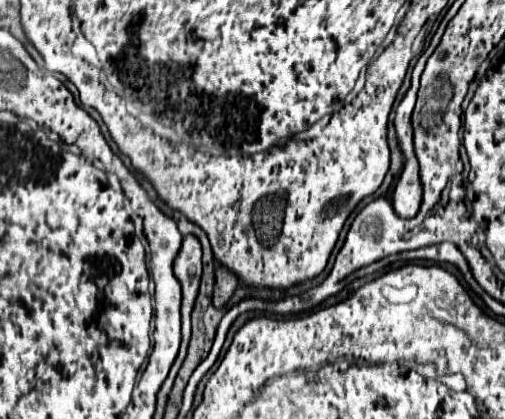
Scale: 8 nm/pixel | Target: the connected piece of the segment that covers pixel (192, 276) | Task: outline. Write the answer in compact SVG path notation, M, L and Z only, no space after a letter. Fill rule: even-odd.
M195 236L183 238L183 246L175 258L173 272L183 288L183 304L181 304L181 318L183 326L191 326L191 310L199 290L201 280L201 244Z

